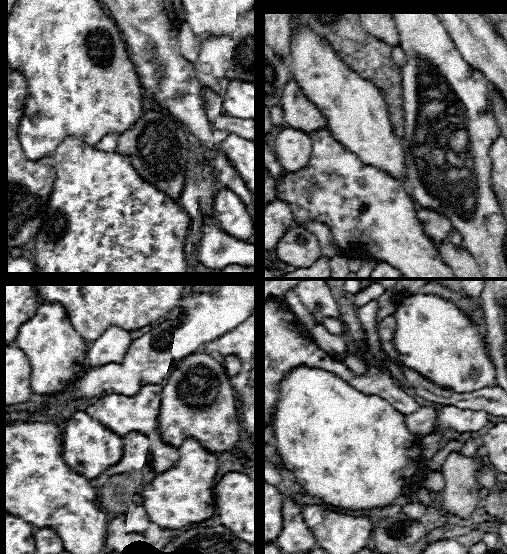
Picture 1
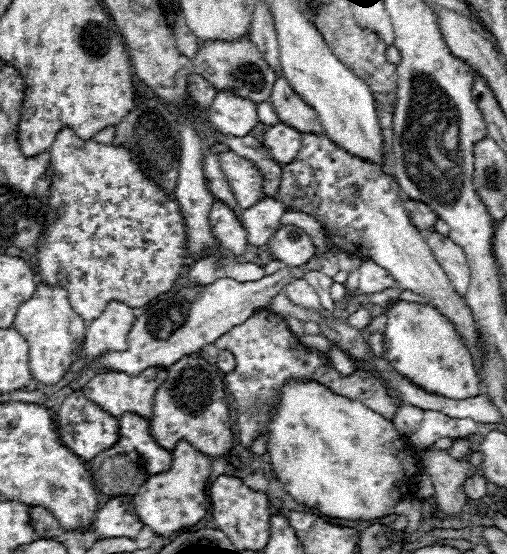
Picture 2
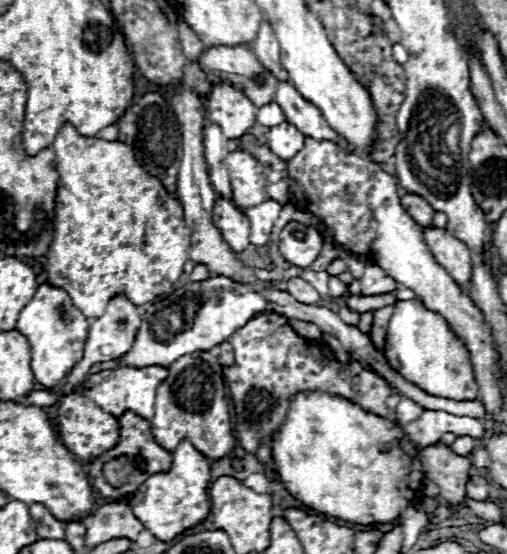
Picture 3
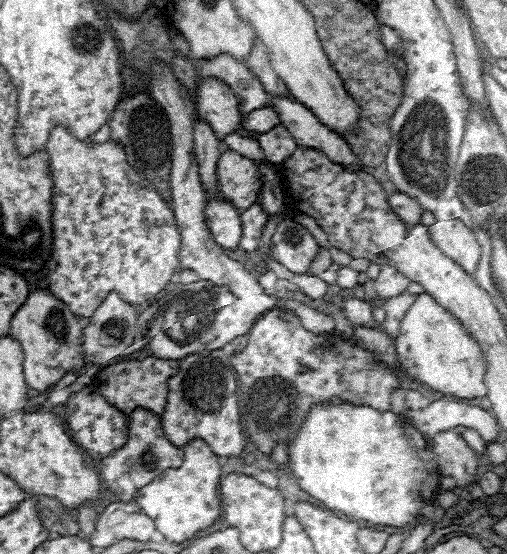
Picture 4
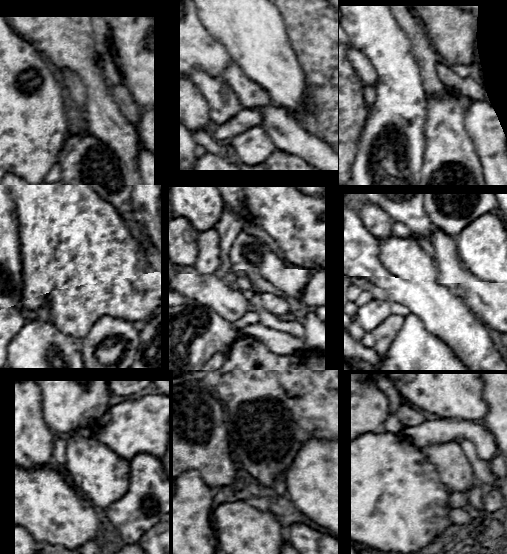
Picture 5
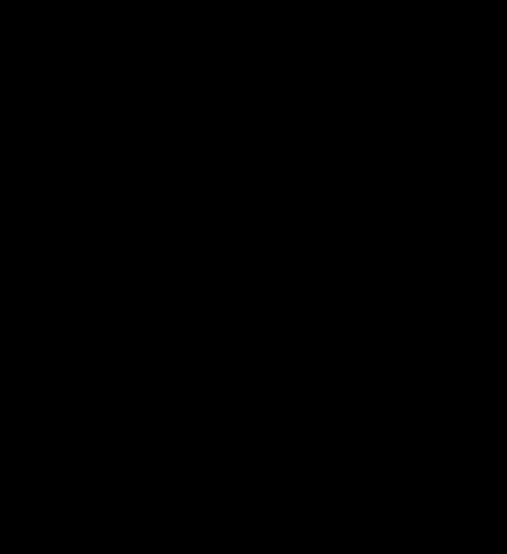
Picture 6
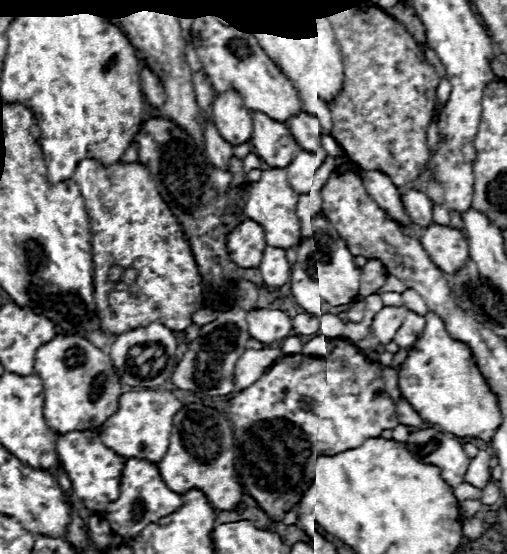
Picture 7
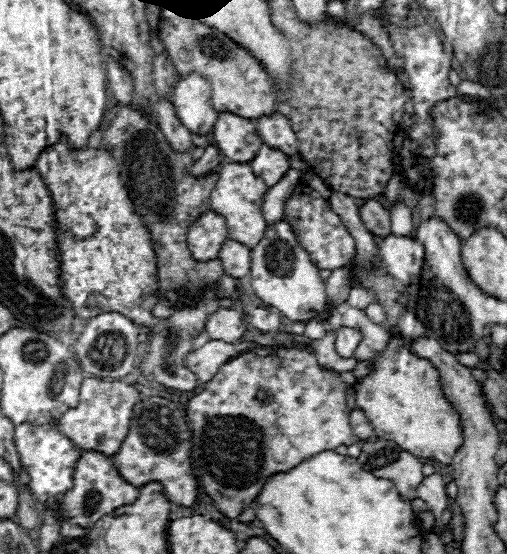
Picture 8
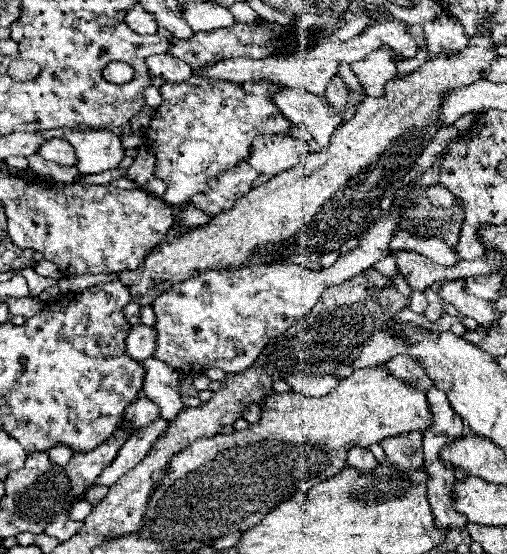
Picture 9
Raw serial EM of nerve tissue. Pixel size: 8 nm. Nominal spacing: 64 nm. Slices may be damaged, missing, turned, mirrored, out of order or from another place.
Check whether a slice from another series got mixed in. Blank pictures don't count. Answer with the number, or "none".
9

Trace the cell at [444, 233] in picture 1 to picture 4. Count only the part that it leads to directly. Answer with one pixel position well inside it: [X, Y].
[409, 210]

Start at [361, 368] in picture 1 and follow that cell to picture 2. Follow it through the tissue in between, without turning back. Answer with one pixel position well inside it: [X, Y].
[342, 363]

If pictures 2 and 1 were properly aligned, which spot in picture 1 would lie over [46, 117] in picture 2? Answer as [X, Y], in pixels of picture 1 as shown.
[52, 121]

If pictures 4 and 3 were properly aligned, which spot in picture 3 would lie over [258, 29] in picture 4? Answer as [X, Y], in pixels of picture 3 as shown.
[268, 25]

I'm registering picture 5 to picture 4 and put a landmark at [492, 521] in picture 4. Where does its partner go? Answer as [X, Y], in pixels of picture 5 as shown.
[496, 536]

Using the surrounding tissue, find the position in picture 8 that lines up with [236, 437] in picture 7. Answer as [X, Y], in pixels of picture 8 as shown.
[191, 430]

